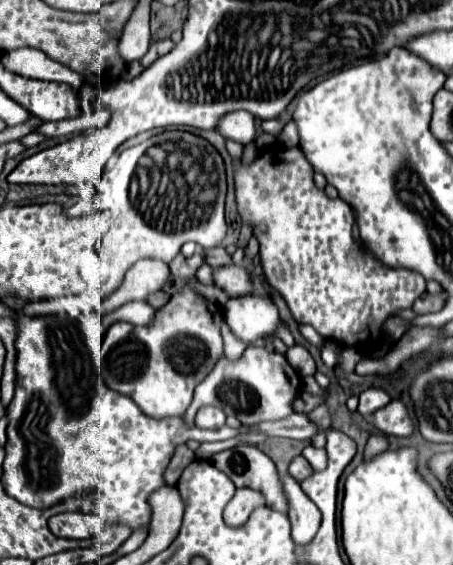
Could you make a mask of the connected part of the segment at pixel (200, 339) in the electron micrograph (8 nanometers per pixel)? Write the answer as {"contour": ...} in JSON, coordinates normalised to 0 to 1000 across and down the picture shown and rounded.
{"contour":[[[404,508],[347,550],[329,579],[249,572],[227,604],[241,618],[227,653],[232,681],[289,703],[329,738],[400,738],[426,710],[435,678],[492,632],[488,568],[488,554],[470,554],[448,522],[422,508]]]}

